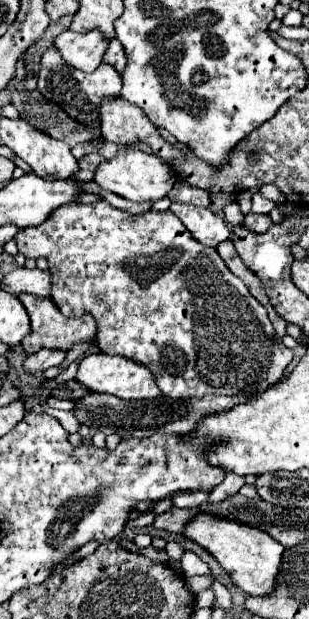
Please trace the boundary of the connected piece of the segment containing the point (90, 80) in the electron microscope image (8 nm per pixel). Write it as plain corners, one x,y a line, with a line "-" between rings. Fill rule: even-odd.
51,45
41,61
39,61
39,77
37,77
37,89
53,103
57,103
61,109
65,109
65,113
77,121
95,121
99,119
99,105
101,105
101,99
103,97
119,97
121,93
121,77
117,75
117,71
107,65
107,63
101,63
95,71
91,73
83,73
83,71
77,71
75,67
69,67
61,53
57,51
55,45

